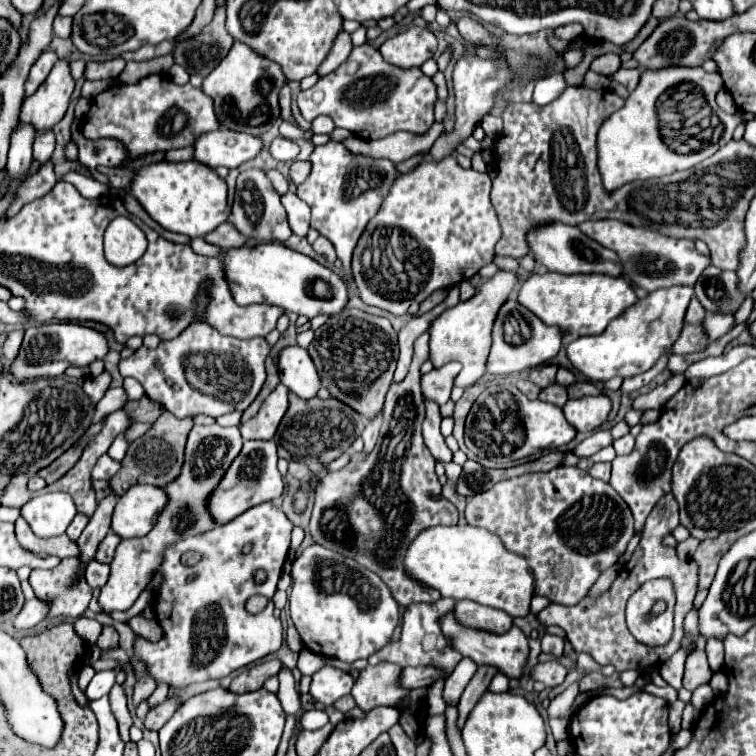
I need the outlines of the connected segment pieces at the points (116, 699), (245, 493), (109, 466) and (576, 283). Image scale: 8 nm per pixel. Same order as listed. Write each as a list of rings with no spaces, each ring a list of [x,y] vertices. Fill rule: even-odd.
[[[116,684],[108,694],[110,708],[118,723],[118,730],[122,740],[127,743],[130,741],[129,731],[132,728],[132,718],[127,706],[127,698],[123,688]]]
[[[272,440],[244,442],[240,454],[234,458],[230,468],[224,472],[222,482],[212,490],[212,494],[206,500],[206,510],[208,510],[210,518],[214,520],[214,524],[218,524],[218,526],[226,524],[256,504],[280,498],[286,484],[276,468],[276,462],[278,462],[278,454],[276,454],[276,444]],[[256,460],[258,460],[258,466],[256,466]]]
[[[106,452],[106,454],[102,454],[102,456],[98,458],[98,462],[96,462],[94,470],[92,470],[92,478],[110,480],[110,478],[120,470],[120,466],[122,466],[122,462],[116,462],[116,460],[110,458],[108,452]]]
[[[536,272],[532,274],[518,292],[518,302],[534,312],[548,326],[558,326],[562,332],[562,344],[568,346],[580,336],[600,334],[606,326],[618,318],[626,308],[634,306],[636,294],[632,284],[622,276],[604,274],[556,274],[556,272]]]

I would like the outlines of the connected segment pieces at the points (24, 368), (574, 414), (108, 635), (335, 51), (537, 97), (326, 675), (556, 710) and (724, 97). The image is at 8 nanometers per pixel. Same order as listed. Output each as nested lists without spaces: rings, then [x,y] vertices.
[[[56,322],[56,324],[42,324],[42,326],[30,326],[26,330],[22,348],[18,358],[12,362],[10,372],[16,376],[16,380],[26,378],[40,378],[40,376],[60,376],[68,366],[88,366],[94,360],[102,360],[108,354],[108,340],[106,334],[88,328],[76,322]]]
[[[582,396],[582,398],[570,398],[562,410],[566,420],[578,432],[592,432],[608,418],[610,408],[612,404],[608,396]]]
[[[104,626],[98,642],[100,650],[110,650],[110,648],[116,648],[118,646],[118,632],[112,628],[112,626]]]
[[[342,32],[342,34],[338,34],[338,38],[336,38],[336,44],[334,44],[334,48],[330,50],[330,54],[328,54],[328,58],[322,62],[322,66],[320,66],[320,70],[318,70],[318,74],[320,76],[324,76],[324,74],[328,74],[328,72],[332,72],[332,70],[336,70],[346,58],[348,58],[348,54],[352,52],[352,40],[350,40],[350,34],[348,32]]]
[[[560,72],[550,74],[550,76],[546,76],[546,78],[538,78],[532,100],[534,100],[538,106],[546,106],[548,102],[556,100],[566,88],[568,88],[568,82],[564,80],[564,76],[562,76]]]
[[[324,666],[312,676],[312,694],[322,706],[334,706],[336,700],[348,696],[354,686],[354,678],[338,668]]]
[[[578,682],[570,684],[562,694],[558,694],[550,706],[548,706],[548,716],[550,718],[570,718],[572,716],[572,706],[574,706],[574,698],[580,694]]]
[[[720,90],[720,92],[718,92],[716,102],[718,102],[718,106],[720,106],[724,112],[734,114],[734,102],[732,102],[732,96],[730,96],[726,90]]]

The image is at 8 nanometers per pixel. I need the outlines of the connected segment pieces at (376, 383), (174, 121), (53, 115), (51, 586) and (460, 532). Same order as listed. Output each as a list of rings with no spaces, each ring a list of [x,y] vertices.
[[[346,308],[340,314],[330,316],[328,322],[316,330],[316,338],[308,346],[308,352],[320,374],[322,386],[326,386],[334,398],[366,418],[372,418],[382,410],[398,358],[398,336],[386,318]]]
[[[150,74],[136,84],[116,84],[112,88],[104,90],[102,94],[98,94],[92,100],[90,112],[86,114],[84,124],[82,124],[82,132],[90,140],[98,140],[98,138],[106,138],[106,136],[122,140],[128,146],[130,158],[146,154],[146,152],[156,152],[156,150],[192,146],[196,142],[196,138],[200,138],[202,134],[214,132],[218,128],[220,128],[220,122],[216,122],[212,98],[208,98],[200,88],[194,88],[190,84],[184,84],[184,86],[174,84],[172,80],[168,80],[166,74]]]
[[[58,60],[46,82],[24,100],[18,124],[30,124],[38,132],[50,130],[66,114],[74,78],[70,76],[68,62]]]
[[[64,558],[52,570],[32,570],[28,581],[34,588],[34,594],[51,604],[46,619],[78,618],[88,608],[93,590],[87,584],[84,574],[78,577],[75,586],[72,585],[78,570],[80,570],[78,558]]]
[[[468,524],[422,530],[406,550],[404,572],[414,582],[438,590],[444,598],[472,600],[504,610],[510,616],[526,616],[534,592],[534,578],[526,560],[508,552],[496,534]]]

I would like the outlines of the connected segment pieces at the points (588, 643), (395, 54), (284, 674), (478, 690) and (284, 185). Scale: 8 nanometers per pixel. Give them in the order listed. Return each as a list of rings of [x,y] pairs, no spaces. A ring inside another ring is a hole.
[[[666,494],[664,498],[660,498],[660,502],[654,506],[654,510],[650,512],[650,516],[646,520],[642,540],[640,540],[634,556],[624,566],[624,572],[618,574],[612,588],[606,594],[602,594],[598,600],[582,598],[582,602],[576,606],[548,604],[542,612],[536,614],[538,622],[544,624],[544,628],[548,628],[548,626],[564,628],[568,634],[568,640],[576,652],[588,652],[598,664],[612,664],[618,672],[624,672],[628,668],[640,668],[640,666],[658,666],[662,662],[666,662],[680,648],[680,640],[684,634],[684,614],[688,614],[688,610],[692,610],[692,602],[696,596],[696,568],[689,568],[689,560],[678,560],[676,548],[662,544],[664,536],[672,534],[674,528],[680,524],[678,514],[680,514],[680,508],[678,508],[674,494]],[[654,578],[668,578],[674,582],[674,588],[676,588],[676,630],[674,630],[674,636],[670,638],[668,646],[644,646],[642,642],[636,642],[636,638],[632,638],[632,634],[628,632],[628,626],[626,626],[624,610],[626,610],[628,598],[644,582],[654,580]]]
[[[414,26],[410,30],[398,32],[380,46],[380,54],[388,64],[400,68],[422,66],[436,52],[436,36],[428,28]]]
[[[284,666],[280,672],[278,672],[278,678],[280,678],[280,690],[278,690],[278,698],[282,702],[282,708],[286,714],[292,714],[296,718],[296,724],[294,724],[294,730],[296,730],[296,736],[300,736],[304,732],[300,720],[302,720],[302,714],[304,714],[304,708],[302,708],[302,702],[300,702],[300,692],[296,690],[296,680],[292,676],[292,670],[288,666]]]
[[[478,666],[476,674],[472,676],[472,680],[468,682],[468,686],[464,688],[462,696],[460,696],[460,702],[458,702],[458,712],[460,712],[460,722],[458,726],[462,728],[470,710],[474,708],[474,704],[478,702],[478,698],[482,696],[482,692],[490,686],[492,678],[496,674],[496,666]]]
[[[268,170],[266,174],[268,174],[270,182],[274,184],[274,188],[276,188],[280,194],[284,194],[284,192],[288,190],[288,180],[286,180],[278,170]]]

